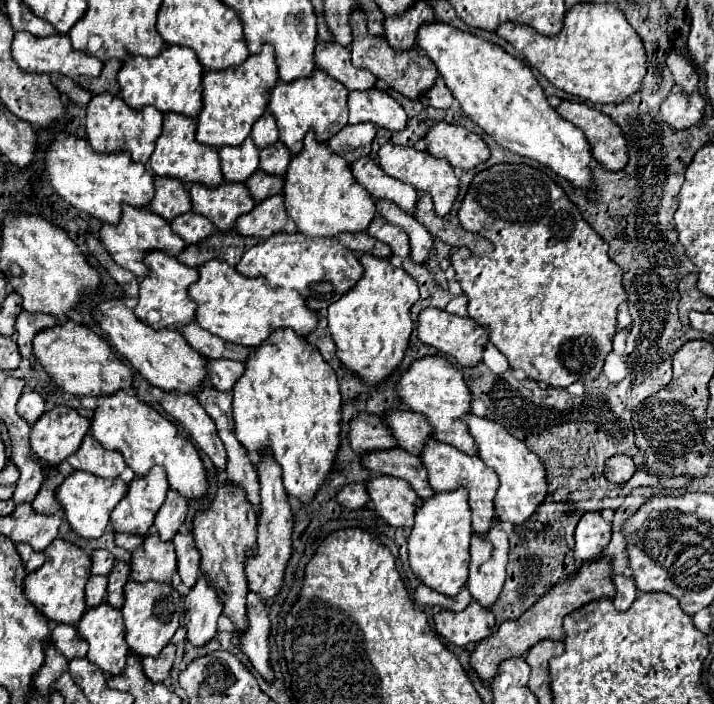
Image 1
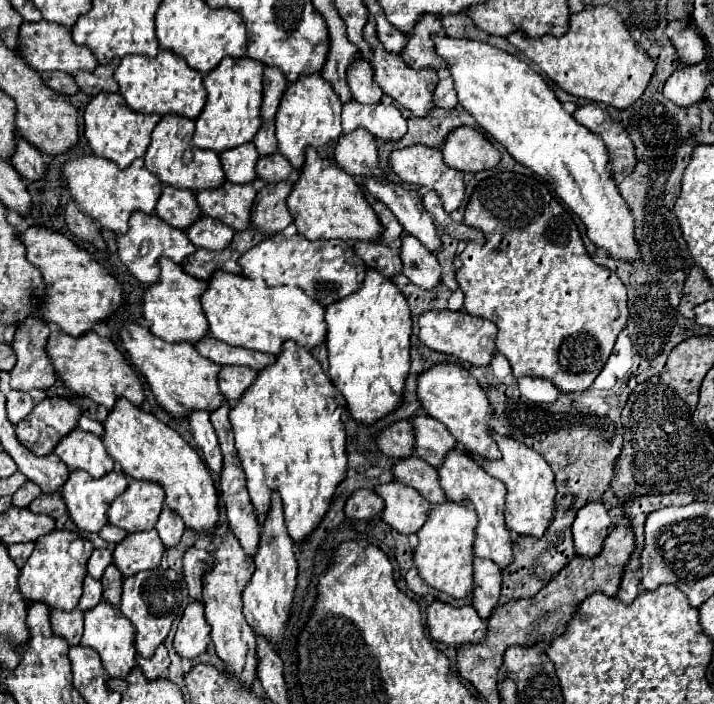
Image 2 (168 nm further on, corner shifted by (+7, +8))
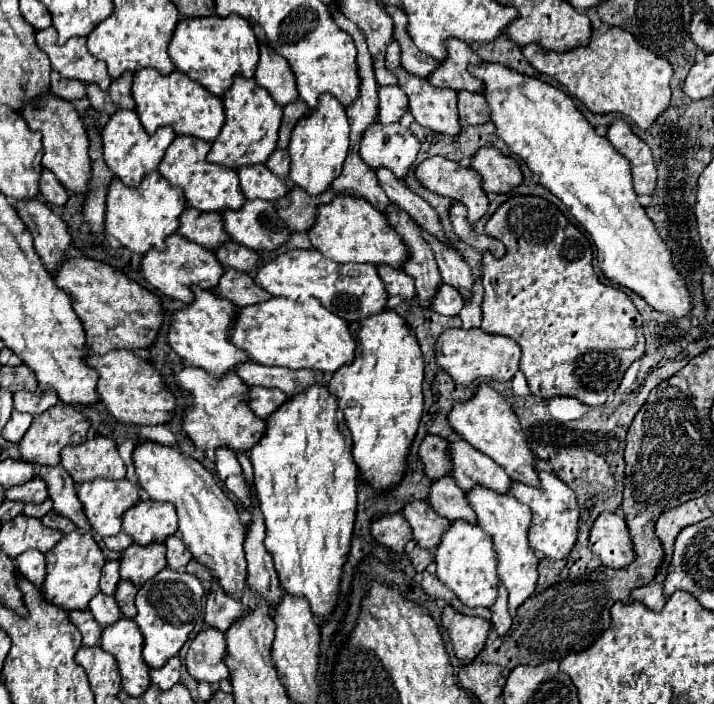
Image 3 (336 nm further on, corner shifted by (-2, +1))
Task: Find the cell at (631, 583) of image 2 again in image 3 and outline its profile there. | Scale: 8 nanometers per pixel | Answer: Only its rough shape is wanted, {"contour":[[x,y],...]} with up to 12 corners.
{"contour":[[656,581],[634,589],[634,601],[660,611],[666,603],[662,585]]}

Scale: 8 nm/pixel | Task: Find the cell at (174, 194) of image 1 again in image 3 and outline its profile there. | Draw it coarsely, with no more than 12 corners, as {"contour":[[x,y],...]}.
{"contour":[[184,209],[178,233],[210,251],[228,239],[220,213]]}

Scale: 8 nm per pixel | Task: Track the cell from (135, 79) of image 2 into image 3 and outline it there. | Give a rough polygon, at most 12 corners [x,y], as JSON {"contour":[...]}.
{"contour":[[172,71],[134,73],[136,113],[148,133],[214,141],[224,105]]}

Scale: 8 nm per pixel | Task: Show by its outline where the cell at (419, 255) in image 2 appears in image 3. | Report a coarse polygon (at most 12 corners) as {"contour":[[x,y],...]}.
{"contour":[[440,283],[430,307],[442,315],[458,315],[464,299],[448,283]]}

